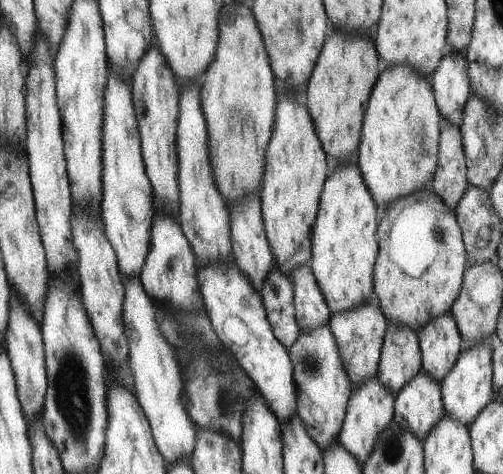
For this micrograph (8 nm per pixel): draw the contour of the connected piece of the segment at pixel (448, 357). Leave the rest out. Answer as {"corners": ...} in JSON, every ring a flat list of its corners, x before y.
{"corners":[[450,312,427,321,417,332,420,368,437,382,454,365,463,349,460,332]]}

